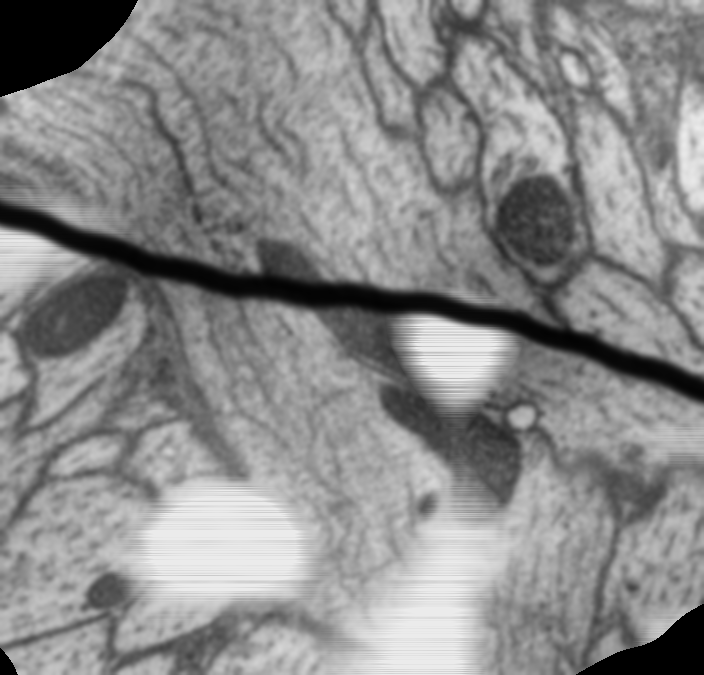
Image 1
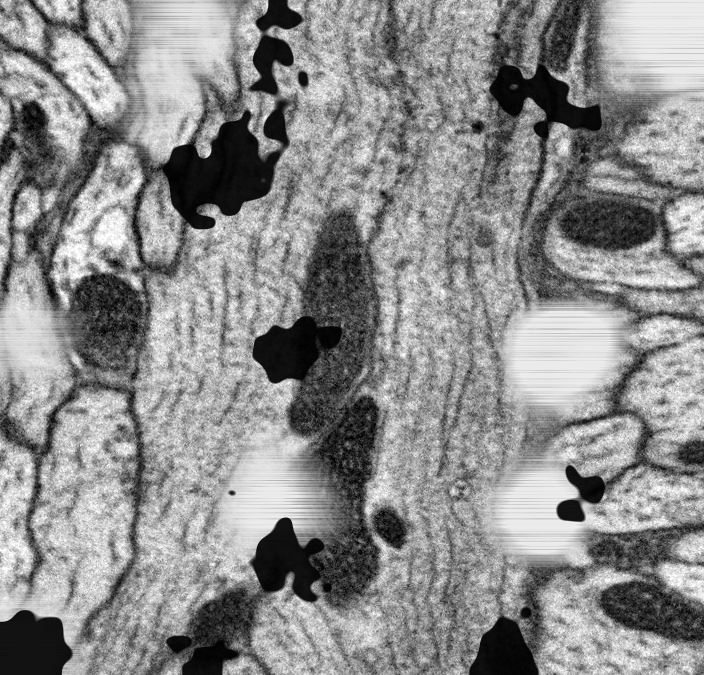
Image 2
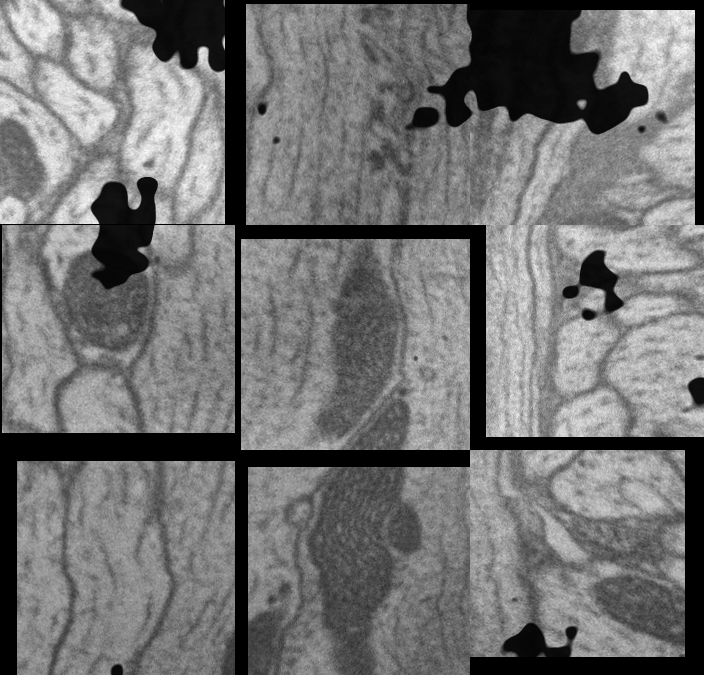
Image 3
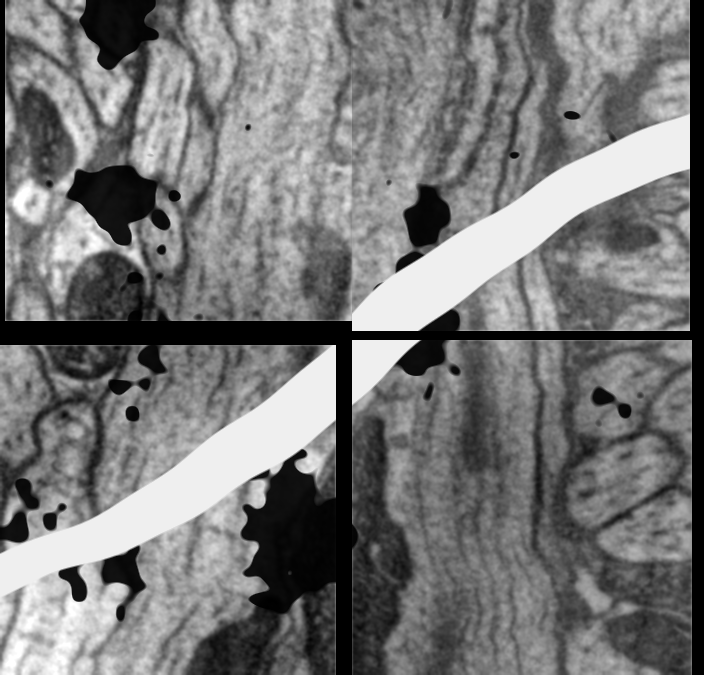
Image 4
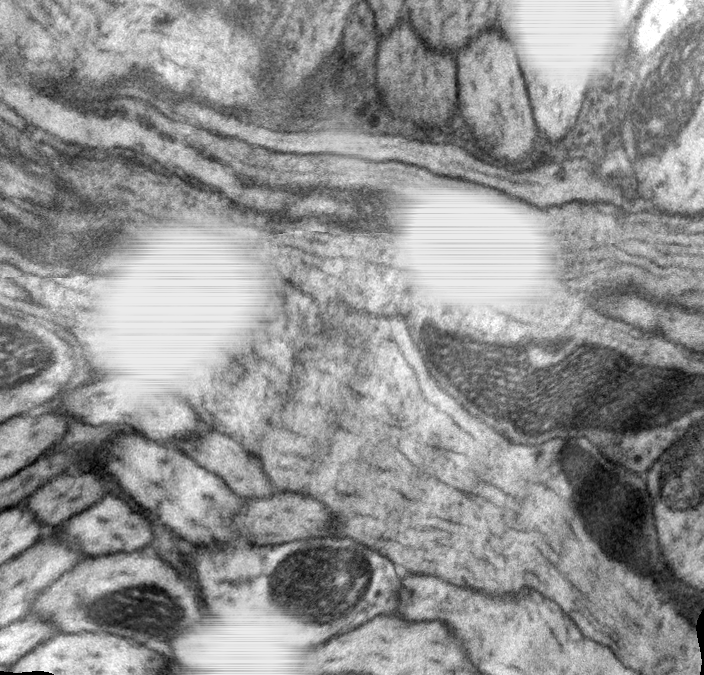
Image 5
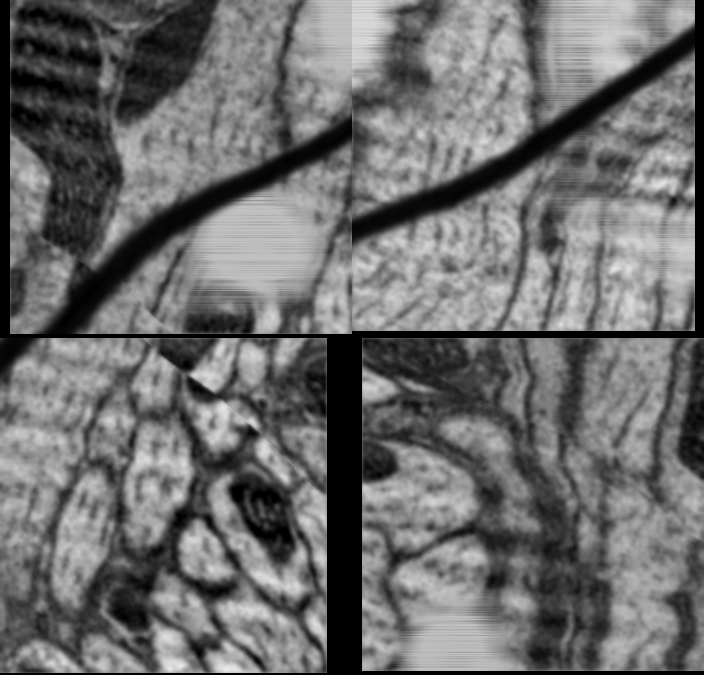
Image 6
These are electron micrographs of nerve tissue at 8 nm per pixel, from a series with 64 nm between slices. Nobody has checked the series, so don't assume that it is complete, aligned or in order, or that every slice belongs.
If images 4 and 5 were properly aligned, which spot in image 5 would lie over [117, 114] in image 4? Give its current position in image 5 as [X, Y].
[131, 526]

